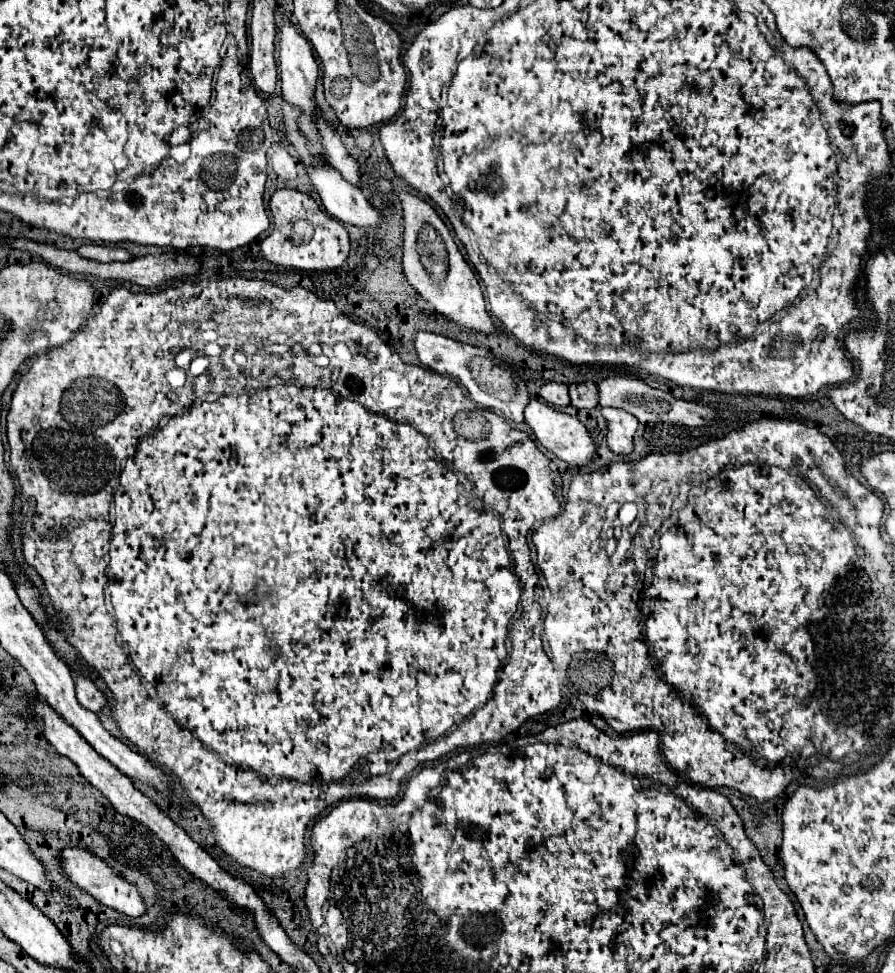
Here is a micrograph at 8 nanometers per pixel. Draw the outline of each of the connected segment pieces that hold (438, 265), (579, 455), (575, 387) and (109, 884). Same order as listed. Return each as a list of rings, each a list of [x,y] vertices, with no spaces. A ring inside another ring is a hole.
[[[411,192],[399,194],[401,208],[403,208],[403,272],[409,284],[435,306],[437,312],[445,314],[449,320],[471,328],[475,332],[491,332],[499,334],[499,328],[487,316],[485,300],[479,288],[479,282],[465,262],[463,254],[459,252],[449,228],[439,218],[435,208],[421,200]]]
[[[535,398],[529,400],[529,404],[525,408],[525,422],[535,432],[535,438],[539,440],[539,444],[543,444],[557,458],[561,458],[561,460],[565,460],[565,462],[569,462],[573,466],[587,464],[589,458],[595,452],[595,446],[593,446],[593,440],[589,438],[589,432],[585,430],[585,426],[575,416],[559,412],[553,406],[549,406],[549,404],[541,402],[541,400],[535,400]]]
[[[587,380],[581,384],[569,384],[569,398],[571,398],[571,406],[575,406],[577,410],[591,410],[597,406],[597,386],[595,382]]]
[[[65,848],[61,852],[61,866],[65,870],[65,874],[81,888],[85,888],[89,894],[93,894],[101,904],[117,910],[117,912],[123,912],[131,918],[139,918],[145,914],[147,906],[143,902],[143,896],[141,892],[137,890],[135,884],[131,884],[129,880],[125,880],[123,876],[119,876],[105,860],[101,860],[97,854],[89,852],[89,850],[83,850],[83,848]]]

